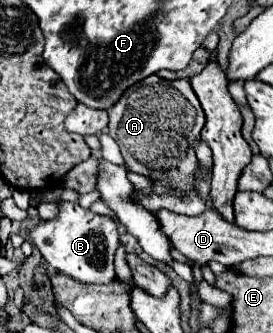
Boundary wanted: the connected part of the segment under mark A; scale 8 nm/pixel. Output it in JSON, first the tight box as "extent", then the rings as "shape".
{"extent":[109,79,203,193],"shape":[[[187,79],[137,83],[109,111],[109,135],[119,143],[127,167],[149,179],[171,179],[171,185],[181,193],[193,187],[195,139],[199,139],[203,125],[203,107]]]}

